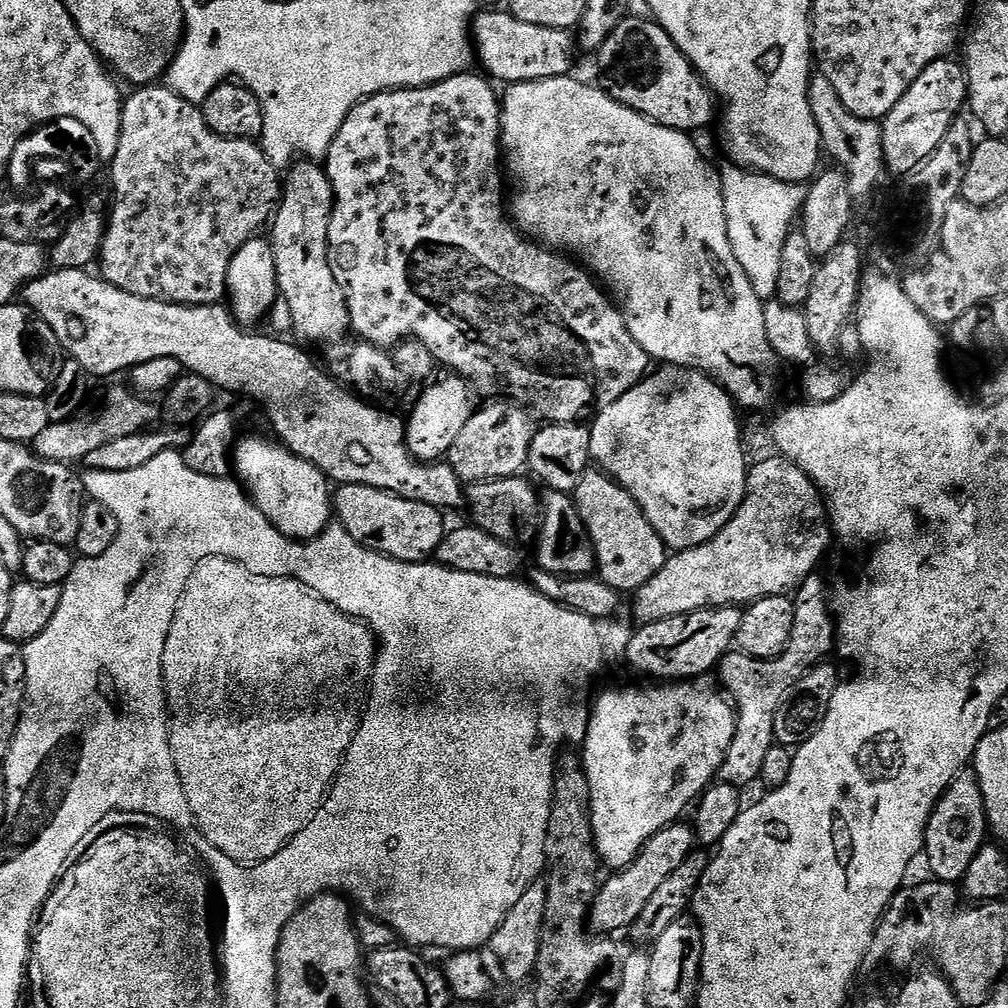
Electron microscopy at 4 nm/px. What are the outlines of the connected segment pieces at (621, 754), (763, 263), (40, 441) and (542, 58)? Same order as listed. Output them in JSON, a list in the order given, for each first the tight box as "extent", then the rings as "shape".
[{"extent":[582,675,736,870],"shape":[[[711,675],[698,676],[695,680],[660,682],[652,687],[656,688],[616,688],[613,692],[602,693],[601,696],[599,693],[590,708],[588,733],[582,745],[583,769],[586,778],[589,779],[593,838],[596,843],[597,854],[599,859],[605,865],[608,863],[609,869],[612,870],[619,870],[626,867],[627,864],[633,864],[636,855],[646,846],[646,842],[650,842],[650,838],[654,838],[654,834],[658,834],[663,828],[677,823],[683,817],[680,815],[688,807],[689,811],[699,801],[707,788],[719,777],[720,767],[734,742],[734,734],[736,733],[736,709],[733,701],[725,695],[721,685]]]},{"extent":[719,162,808,302],"shape":[[[728,162],[725,168],[719,169],[722,190],[724,191],[724,205],[726,206],[726,222],[730,234],[730,246],[734,246],[734,258],[746,270],[746,278],[754,286],[754,294],[767,302],[776,295],[778,286],[778,266],[782,266],[782,248],[792,231],[792,224],[801,219],[804,203],[808,198],[808,188],[804,184],[787,184],[773,176],[765,176],[762,172],[741,168],[739,164]]]},{"extent":[34,384,158,465],"shape":[[[116,384],[113,388],[104,388],[100,396],[93,395],[86,410],[71,418],[56,418],[51,424],[38,434],[34,442],[34,451],[37,456],[50,462],[75,465],[83,462],[86,454],[98,450],[98,446],[106,446],[106,442],[114,442],[114,438],[126,438],[130,434],[151,429],[158,420],[158,408],[151,404],[147,395],[141,394],[131,387]]]},{"extent":[470,10,578,86],"shape":[[[508,10],[483,12],[473,19],[470,35],[474,41],[475,55],[479,63],[480,60],[484,63],[483,71],[493,81],[505,80],[505,85],[511,86],[527,80],[558,78],[573,71],[571,68],[576,60],[578,44],[571,31],[522,22]]]}]

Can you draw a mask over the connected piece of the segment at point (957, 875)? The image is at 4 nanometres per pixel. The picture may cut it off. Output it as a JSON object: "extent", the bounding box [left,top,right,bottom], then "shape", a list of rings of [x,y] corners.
{"extent":[923,770,989,885],"shape":[[[972,770],[960,772],[952,779],[952,785],[940,795],[926,826],[923,855],[928,856],[928,868],[932,871],[929,873],[937,880],[959,885],[966,870],[970,870],[970,862],[974,862],[989,836],[986,802],[979,775]]]}

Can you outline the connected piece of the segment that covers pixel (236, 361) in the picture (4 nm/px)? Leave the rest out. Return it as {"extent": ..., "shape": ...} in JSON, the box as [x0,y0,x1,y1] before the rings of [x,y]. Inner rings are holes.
{"extent":[22,268,466,510],"shape":[[[57,268],[55,270],[45,271],[43,276],[39,276],[37,280],[30,281],[22,293],[22,300],[25,305],[33,313],[36,312],[41,316],[43,323],[50,329],[51,335],[56,336],[56,340],[69,353],[71,359],[76,360],[85,370],[89,377],[96,376],[116,376],[119,372],[127,373],[134,366],[138,366],[142,362],[150,362],[150,358],[178,358],[180,365],[189,373],[206,378],[206,382],[210,382],[213,388],[224,392],[237,392],[240,396],[249,396],[252,400],[257,400],[264,407],[264,412],[268,415],[268,420],[272,423],[275,439],[283,444],[285,448],[290,449],[295,456],[301,456],[303,460],[308,460],[318,470],[322,470],[329,481],[335,482],[337,485],[342,484],[361,484],[362,486],[374,486],[378,490],[386,490],[398,494],[402,498],[410,498],[414,502],[426,502],[430,506],[441,510],[449,510],[448,508],[456,508],[465,503],[466,488],[458,478],[458,474],[454,474],[454,470],[446,462],[421,462],[413,458],[408,449],[408,443],[404,437],[406,424],[403,419],[399,420],[396,416],[391,416],[388,412],[383,412],[383,407],[377,406],[375,403],[369,402],[361,398],[355,391],[349,390],[341,381],[333,378],[323,367],[320,368],[303,352],[295,343],[287,344],[287,339],[277,338],[275,335],[259,336],[256,330],[249,330],[247,327],[241,326],[237,322],[235,316],[223,303],[218,304],[167,304],[164,300],[153,298],[150,296],[135,296],[126,290],[122,290],[118,286],[108,283],[107,280],[99,275],[93,274],[91,271],[82,268]]]}

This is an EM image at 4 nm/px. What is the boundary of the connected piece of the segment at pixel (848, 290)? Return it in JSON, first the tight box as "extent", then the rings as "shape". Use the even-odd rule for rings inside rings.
{"extent":[803,240,864,351],"shape":[[[848,240],[836,246],[816,269],[803,314],[807,320],[810,340],[817,351],[835,349],[841,332],[849,325],[855,313],[860,292],[860,277],[864,272],[862,260],[864,262],[862,250],[860,252],[859,248]]]}

